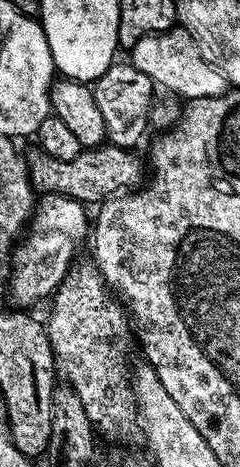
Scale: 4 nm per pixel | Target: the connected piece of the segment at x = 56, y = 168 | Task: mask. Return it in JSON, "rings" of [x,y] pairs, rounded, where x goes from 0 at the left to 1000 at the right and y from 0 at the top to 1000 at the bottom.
{"rings":[[[442,304],[400,317],[367,317],[317,338],[217,338],[217,330],[171,321],[142,321],[108,334],[108,362],[125,375],[125,396],[146,413],[250,415],[304,428],[325,428],[363,441],[421,439],[425,430],[454,428],[529,407],[558,407],[600,385],[600,343],[575,336],[571,323],[533,317],[492,317]]]}

